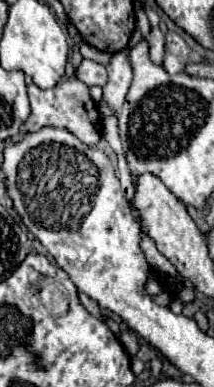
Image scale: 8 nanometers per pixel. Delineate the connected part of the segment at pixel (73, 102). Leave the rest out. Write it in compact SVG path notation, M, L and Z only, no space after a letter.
M61 79L59 85L53 89L39 89L37 85L29 85L29 101L31 101L31 115L25 123L25 131L39 131L43 127L61 127L71 131L81 143L95 145L101 139L101 125L97 105L91 101L89 87L79 79Z

